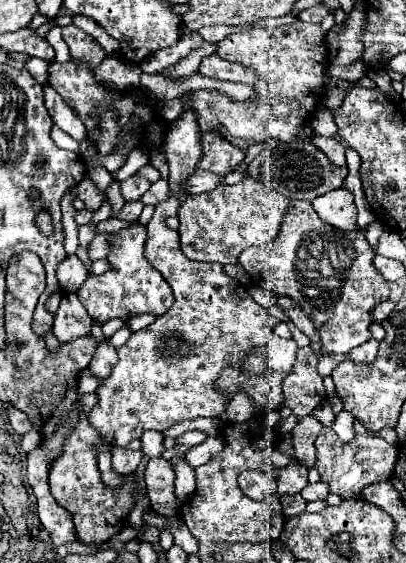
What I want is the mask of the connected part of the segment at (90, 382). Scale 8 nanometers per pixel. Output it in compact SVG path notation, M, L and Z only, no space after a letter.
M84 370L82 376L80 376L80 382L78 382L78 394L80 394L80 396L90 394L90 392L94 392L100 384L102 384L102 380L94 378L94 376L90 374L90 370Z

